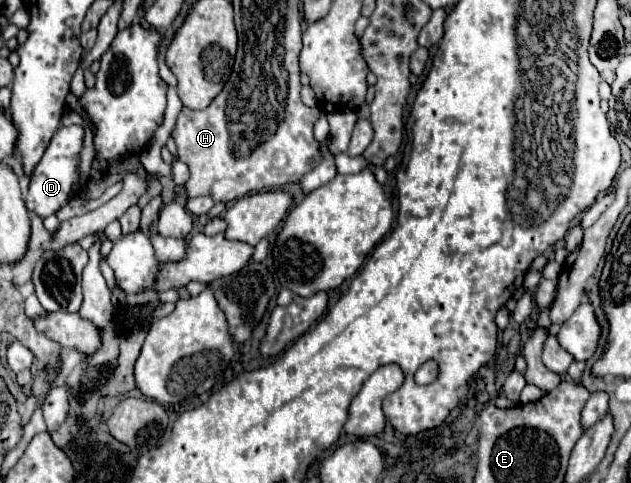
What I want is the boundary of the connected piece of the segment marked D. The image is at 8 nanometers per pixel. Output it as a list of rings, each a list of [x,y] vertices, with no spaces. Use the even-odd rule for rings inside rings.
[[[70,125],[70,127],[60,127],[48,149],[44,151],[42,159],[38,161],[38,165],[34,167],[32,175],[30,175],[30,183],[28,183],[28,195],[26,195],[26,207],[28,211],[40,215],[40,217],[48,217],[58,213],[64,205],[68,205],[68,201],[74,195],[74,185],[80,181],[80,151],[84,145],[84,127],[82,125]]]

